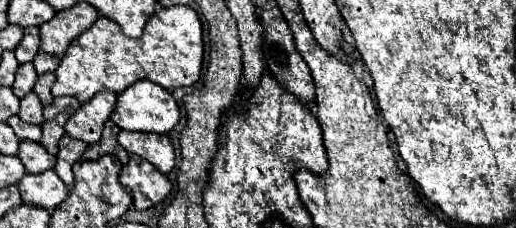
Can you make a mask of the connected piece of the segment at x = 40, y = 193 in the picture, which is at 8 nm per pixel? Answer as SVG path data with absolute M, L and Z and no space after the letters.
M55 171L43 173L27 173L19 183L21 201L27 205L37 205L47 211L53 211L59 203L63 203L69 195L69 189L59 181Z

